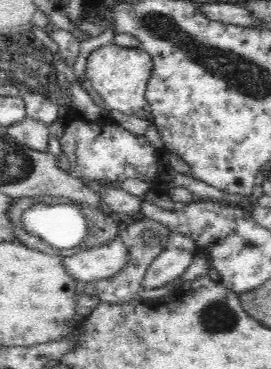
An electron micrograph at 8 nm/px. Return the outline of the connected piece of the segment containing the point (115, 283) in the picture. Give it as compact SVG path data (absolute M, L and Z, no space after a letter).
M149 247L149 252L135 251L133 268L126 268L126 271L117 276L98 280L90 287L92 292L101 303L110 305L122 305L129 304L131 301L138 301L137 294L143 288L143 276L146 275L145 272L147 272L149 265L157 256L159 256L157 248Z

